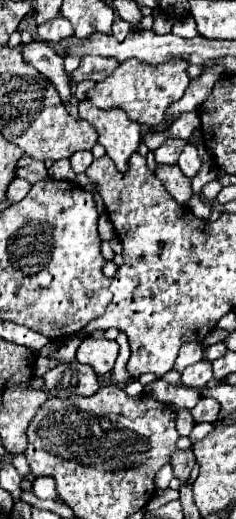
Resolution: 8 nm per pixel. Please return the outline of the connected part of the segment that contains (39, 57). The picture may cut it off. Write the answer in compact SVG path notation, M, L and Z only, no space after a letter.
M37 40L31 44L23 44L23 56L31 66L35 66L43 76L49 78L49 82L57 88L63 106L67 106L73 92L71 80L63 68L63 56L59 56L49 44Z

